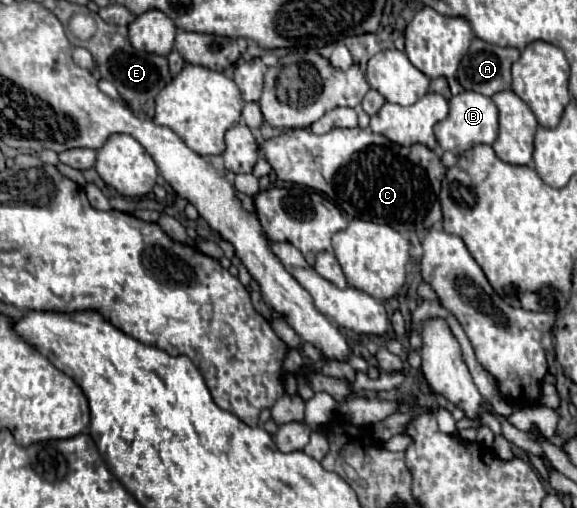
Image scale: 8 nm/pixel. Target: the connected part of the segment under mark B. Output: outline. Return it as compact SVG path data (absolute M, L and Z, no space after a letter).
M464 91L450 99L450 113L444 121L434 125L434 133L436 133L438 145L444 151L452 151L456 155L468 151L480 143L492 145L498 137L498 107L486 95L478 95L476 91Z

